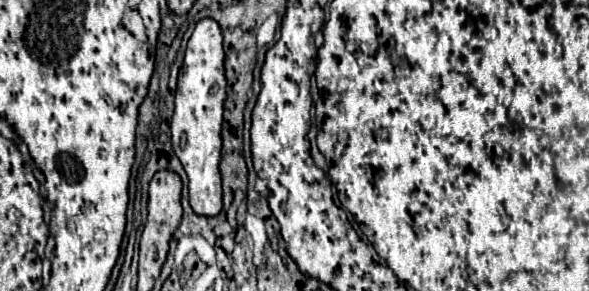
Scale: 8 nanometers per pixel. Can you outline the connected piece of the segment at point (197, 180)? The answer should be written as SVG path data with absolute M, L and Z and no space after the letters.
M200 19L186 47L186 57L178 77L176 109L172 115L172 147L180 159L190 187L190 207L196 215L214 217L222 211L222 185L220 185L220 129L222 109L226 99L224 77L224 49L222 31L214 19Z

